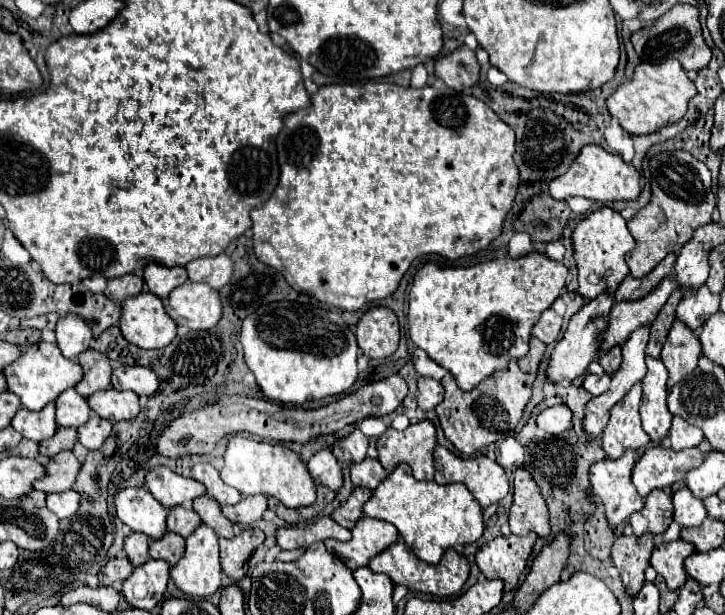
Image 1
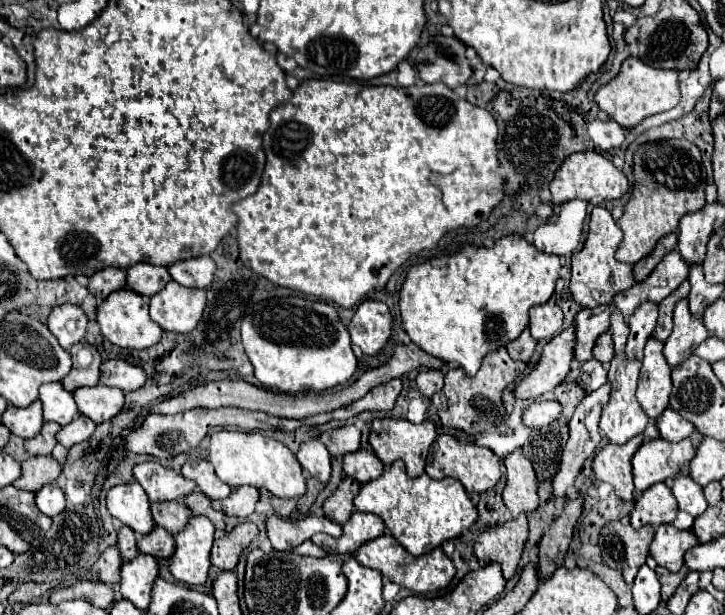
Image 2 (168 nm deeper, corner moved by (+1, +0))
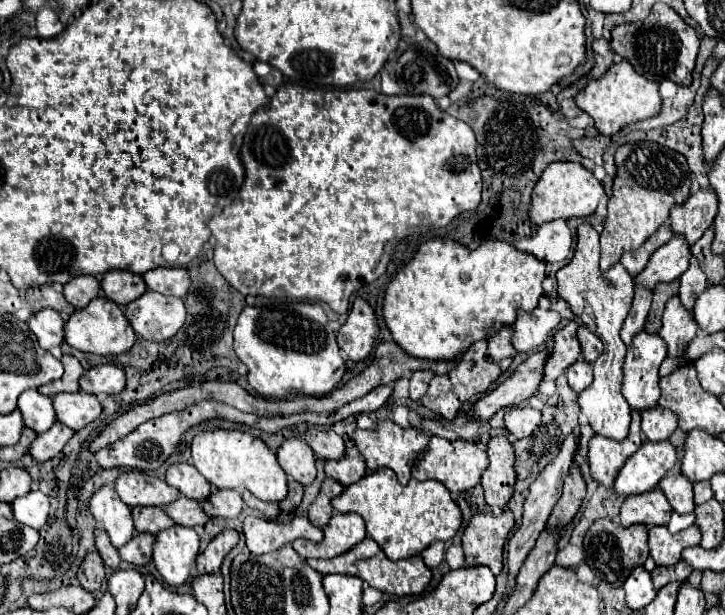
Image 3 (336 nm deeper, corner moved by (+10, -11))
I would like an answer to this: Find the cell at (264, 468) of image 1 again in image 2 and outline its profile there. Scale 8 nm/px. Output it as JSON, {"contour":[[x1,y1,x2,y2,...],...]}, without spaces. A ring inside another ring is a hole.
{"contour":[[220,430,210,438,210,462,230,488,254,486,266,488,274,496,280,498,298,498,306,492,306,478,302,474,302,466,296,460,294,452,286,448,282,442,274,438,266,438,260,432,242,432,242,430]]}

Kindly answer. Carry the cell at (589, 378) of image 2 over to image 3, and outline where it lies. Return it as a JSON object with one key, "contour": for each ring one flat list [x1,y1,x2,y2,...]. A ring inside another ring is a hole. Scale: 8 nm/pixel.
{"contour":[[579,359,577,363,573,363,567,369,567,377,569,377,569,387,575,393,581,393,581,391,585,391,593,383,593,369,591,369,589,363]]}

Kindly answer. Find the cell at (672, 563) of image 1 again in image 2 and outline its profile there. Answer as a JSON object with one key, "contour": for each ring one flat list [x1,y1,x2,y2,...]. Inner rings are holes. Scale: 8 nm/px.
{"contour":[[662,524,656,530,650,546,650,556,670,572,676,572,684,564,684,552,698,544,698,538,690,530,676,530,672,524]]}

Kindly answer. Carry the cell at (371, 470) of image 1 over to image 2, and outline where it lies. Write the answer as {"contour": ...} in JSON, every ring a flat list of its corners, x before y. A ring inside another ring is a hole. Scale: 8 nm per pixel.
{"contour":[[360,448,358,452,354,452,354,454,350,452,342,458,342,468,344,468,346,476,352,476,360,484,364,484,364,482,378,478,384,470,384,464,376,458,374,452]]}

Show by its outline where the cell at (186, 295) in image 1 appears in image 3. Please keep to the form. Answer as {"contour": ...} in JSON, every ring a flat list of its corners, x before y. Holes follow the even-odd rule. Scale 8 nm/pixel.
{"contour":[[147,291,125,307,125,315,139,337,147,341,167,341,183,327,187,311,181,299]]}

